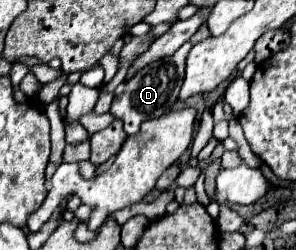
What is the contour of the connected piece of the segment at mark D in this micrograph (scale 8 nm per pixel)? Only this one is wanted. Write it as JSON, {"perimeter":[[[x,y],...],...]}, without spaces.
{"perimeter":[[[184,43],[174,55],[160,59],[156,63],[150,63],[144,67],[144,71],[138,71],[130,81],[124,81],[116,87],[114,91],[114,101],[110,105],[110,115],[124,121],[124,131],[128,135],[134,135],[140,131],[142,121],[154,119],[164,115],[176,101],[178,101],[178,91],[184,81],[184,65],[186,65],[186,55],[192,49],[192,43]]]}

